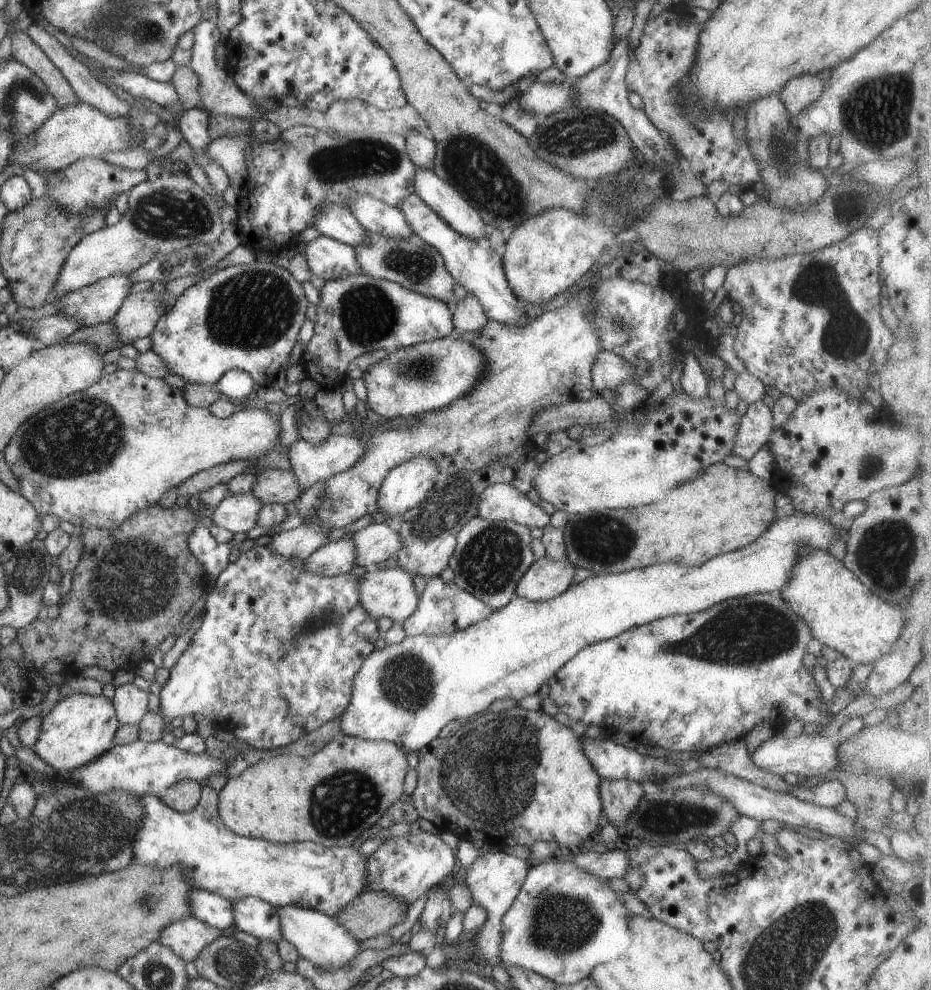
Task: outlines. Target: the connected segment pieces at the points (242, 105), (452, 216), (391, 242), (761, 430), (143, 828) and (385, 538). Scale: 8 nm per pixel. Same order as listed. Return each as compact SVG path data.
M201 20L192 29L192 34L194 35L194 44L190 49L191 60L189 60L188 68L199 78L198 94L200 102L198 108L209 113L224 114L228 117L239 117L247 120L250 117L259 118L265 111L257 110L255 105L251 104L248 96L236 89L231 76L215 65L213 52L215 52L215 44L221 40L215 24Z
M416 165L411 169L411 182L413 194L452 230L484 243L484 225L478 213L447 182L441 181L432 170Z
M365 231L364 236L366 239L354 247L359 274L390 281L419 295L454 304L452 289L455 282L448 275L439 252L433 246L427 245L414 234L389 237Z
M761 400L749 404L745 414L740 418L731 455L749 461L768 442L772 430L772 411L769 406Z
M209 786L202 788L197 805L187 813L172 810L155 795L142 795L139 798L144 816L139 828L136 828L136 838L132 840L134 862L150 865L158 870L180 865L191 888L216 893L232 902L254 897L277 909L305 902L312 910L333 918L337 917L353 898L368 888L368 882L365 881L368 858L359 854L358 846L323 847L310 841L275 843L235 835L220 822L218 794Z
M364 521L349 537L354 540L355 563L364 567L375 567L377 563L395 555L402 546L398 532L384 523Z

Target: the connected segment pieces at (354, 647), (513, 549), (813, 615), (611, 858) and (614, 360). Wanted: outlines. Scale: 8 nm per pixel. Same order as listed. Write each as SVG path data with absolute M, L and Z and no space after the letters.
M254 546L247 552L241 552L235 562L229 562L211 585L205 600L205 614L200 626L193 634L189 645L179 656L175 665L168 669L168 680L159 692L159 716L163 721L186 715L207 718L216 729L231 731L233 738L239 739L256 749L282 747L295 742L310 731L341 715L348 706L352 694L352 681L364 659L374 650L374 642L381 633L377 629L377 619L371 617L359 603L356 590L358 578L349 573L333 577L310 574L301 559L285 559L266 546Z
M477 515L471 518L462 527L462 530L459 530L454 552L448 563L448 567L453 571L454 575L452 582L460 590L466 591L469 595L474 595L478 600L481 600L491 610L506 606L507 602L514 596L517 582L519 582L523 574L535 561L529 548L529 543L532 541L529 533L530 530L522 525L509 522L487 521Z
M800 551L791 577L778 594L821 645L838 652L852 665L875 663L891 650L905 621L903 607L871 594L841 561L827 551Z
M611 846L603 854L597 854L589 849L575 850L573 857L572 865L601 879L623 879L630 870L630 860L627 853Z
M601 350L590 371L593 390L596 394L611 394L619 384L636 378L636 367L611 352Z

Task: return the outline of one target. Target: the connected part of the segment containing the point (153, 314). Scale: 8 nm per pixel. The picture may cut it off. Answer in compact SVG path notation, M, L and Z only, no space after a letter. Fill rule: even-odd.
M164 288L159 292L148 289L130 293L123 300L123 303L116 311L116 314L111 318L118 338L123 343L131 343L136 339L150 336L158 318L163 314L166 314L173 307L174 302L175 298L173 294L170 294Z

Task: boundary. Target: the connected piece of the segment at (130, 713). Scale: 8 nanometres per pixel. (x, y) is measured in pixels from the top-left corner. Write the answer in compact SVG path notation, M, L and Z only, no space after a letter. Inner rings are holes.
M125 684L115 687L110 702L120 724L136 725L147 712L148 693L139 690L133 684Z

